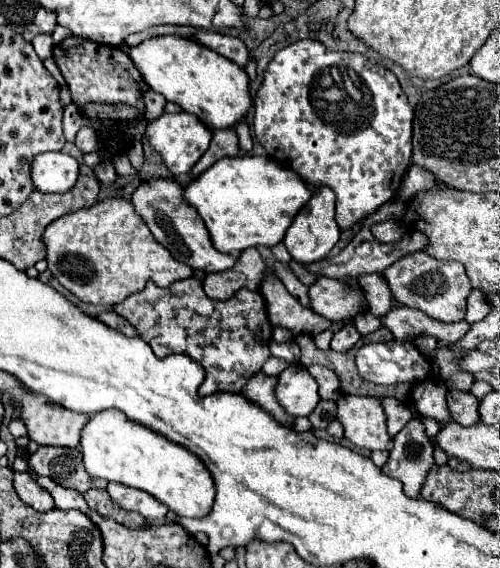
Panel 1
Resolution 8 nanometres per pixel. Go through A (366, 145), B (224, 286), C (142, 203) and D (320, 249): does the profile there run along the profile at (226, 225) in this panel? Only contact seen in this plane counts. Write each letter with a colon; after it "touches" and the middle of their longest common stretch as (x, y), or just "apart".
A: touches (287, 166)
B: touches (246, 248)
C: touches (205, 225)
D: touches (295, 216)

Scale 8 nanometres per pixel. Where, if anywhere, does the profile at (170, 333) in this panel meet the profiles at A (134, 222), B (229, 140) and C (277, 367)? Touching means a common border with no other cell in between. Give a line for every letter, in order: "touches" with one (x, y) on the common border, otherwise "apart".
A: touches (155, 283)
B: apart
C: touches (265, 361)

